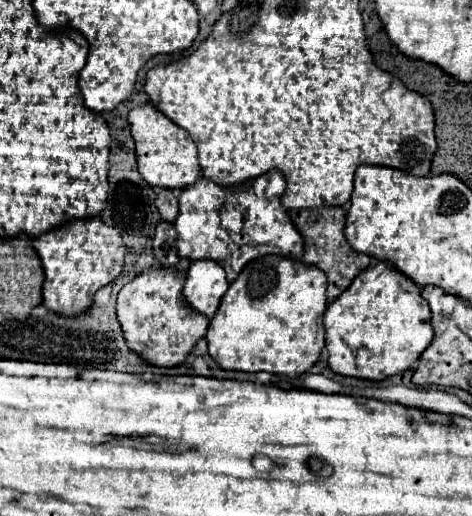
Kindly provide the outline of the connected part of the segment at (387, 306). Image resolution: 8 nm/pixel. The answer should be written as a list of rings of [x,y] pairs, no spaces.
[[[379,260],[377,264],[357,274],[355,282],[335,302],[327,306],[323,322],[327,332],[325,346],[329,350],[331,370],[343,376],[355,376],[365,380],[383,380],[411,368],[411,364],[419,360],[421,352],[429,348],[433,340],[431,312],[427,302],[421,296],[421,286],[411,282],[411,278],[403,276],[393,264],[385,260]]]

